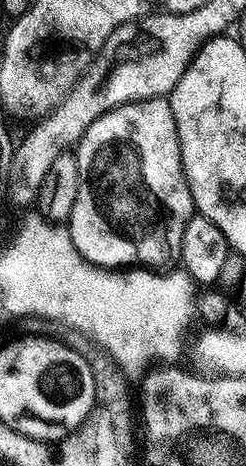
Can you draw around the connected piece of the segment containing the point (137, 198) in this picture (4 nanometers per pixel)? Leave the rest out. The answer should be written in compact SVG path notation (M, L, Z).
M168 97L127 102L99 116L76 144L75 153L79 170L89 174L95 187L97 217L109 222L117 237L118 263L125 268L134 264L165 268L176 263L181 257L183 228L193 218L195 207Z

